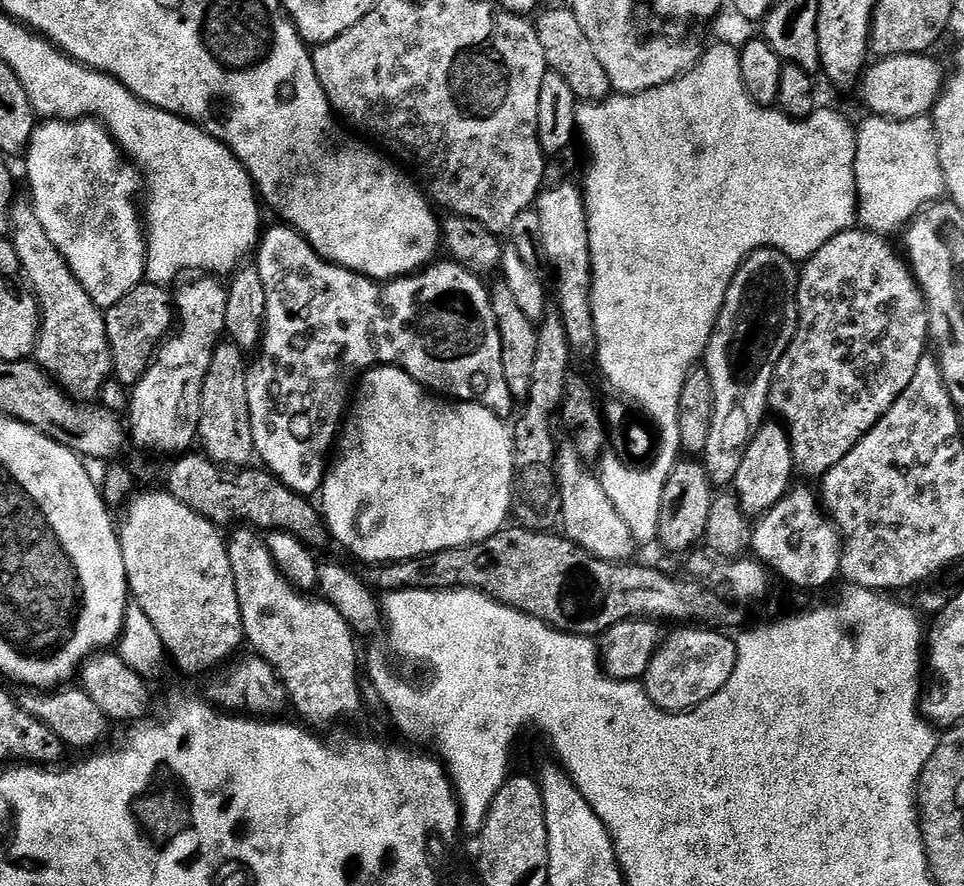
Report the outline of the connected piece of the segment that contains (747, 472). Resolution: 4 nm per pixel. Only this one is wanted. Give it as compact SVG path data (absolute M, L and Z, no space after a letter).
M765 422L761 424L750 446L746 446L746 454L742 454L742 463L736 475L734 494L749 518L764 516L771 508L778 506L782 498L793 487L792 476L796 472L796 463L792 457L792 443L788 437L788 429L783 423Z

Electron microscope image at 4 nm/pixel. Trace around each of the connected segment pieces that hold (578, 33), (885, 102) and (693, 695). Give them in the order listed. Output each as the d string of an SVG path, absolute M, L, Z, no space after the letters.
M571 7L552 8L549 12L542 12L535 17L534 23L549 69L562 74L562 78L566 78L566 83L570 86L570 90L574 90L577 101L607 100L612 92L612 83L610 78L606 78L606 70L602 70L602 62L598 62L598 57L595 56L594 49L590 47L590 41L586 38L586 33L582 31L582 26Z
M928 54L919 56L885 56L877 59L862 77L864 104L871 115L882 116L885 120L909 120L928 116L936 106L936 99L943 92L946 72Z
M680 626L672 637L665 639L659 650L654 654L650 666L646 670L642 681L644 689L647 690L649 698L657 708L664 712L691 712L706 698L718 694L726 682L730 682L730 674L734 674L736 665L736 641L723 636L720 630L709 630L704 626Z

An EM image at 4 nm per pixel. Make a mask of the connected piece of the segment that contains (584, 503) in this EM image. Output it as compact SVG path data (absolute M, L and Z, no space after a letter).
M561 443L556 450L556 491L558 493L558 512L564 523L563 535L577 545L583 552L608 560L612 564L631 561L632 551L638 548L632 531L618 514L614 502L602 490L599 475L596 475L581 459L574 446Z

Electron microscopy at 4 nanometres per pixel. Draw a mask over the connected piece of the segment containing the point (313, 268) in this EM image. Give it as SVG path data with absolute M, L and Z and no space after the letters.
M283 222L277 225L277 228L272 228L269 232L267 229L263 233L258 251L254 256L254 266L260 271L262 286L266 286L266 322L264 323L264 338L258 349L260 361L253 368L251 365L247 369L248 401L250 402L250 426L254 430L256 456L258 460L261 460L259 463L273 476L280 479L287 488L294 490L300 496L309 498L315 497L323 489L326 457L337 443L338 433L341 431L342 421L345 419L346 409L350 404L350 393L358 377L367 372L369 368L381 366L401 368L406 374L410 374L410 378L414 378L433 394L465 404L480 404L496 416L508 418L514 407L514 401L510 394L510 386L506 386L506 374L502 374L502 338L498 334L498 322L494 318L492 297L481 277L466 270L461 264L444 258L444 261L441 259L439 262L433 262L427 268L413 272L411 276L401 276L398 280L387 282L371 280L369 276L339 268L336 264L321 258L295 228Z

